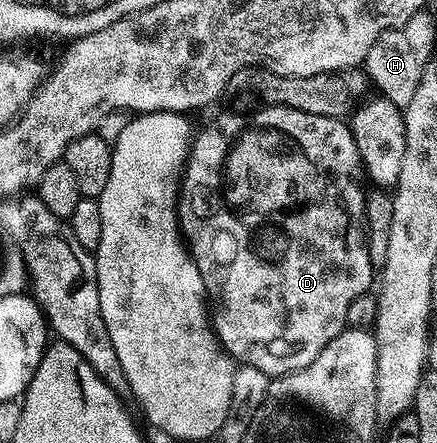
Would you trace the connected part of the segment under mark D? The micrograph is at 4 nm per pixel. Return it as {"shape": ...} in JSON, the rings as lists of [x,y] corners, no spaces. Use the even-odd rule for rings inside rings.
{"shape":[[[263,106],[243,126],[235,114],[223,114],[211,122],[203,131],[194,135],[191,153],[185,173],[181,179],[179,196],[179,228],[191,252],[191,259],[201,272],[201,280],[207,289],[209,317],[215,334],[224,350],[236,363],[261,368],[268,376],[292,374],[317,360],[334,343],[341,331],[348,329],[349,304],[357,296],[368,293],[373,286],[373,267],[369,260],[367,231],[363,217],[365,197],[365,171],[359,158],[357,144],[351,135],[350,125],[344,119],[329,116],[313,116],[313,112],[297,112],[297,108],[284,106]]]}

